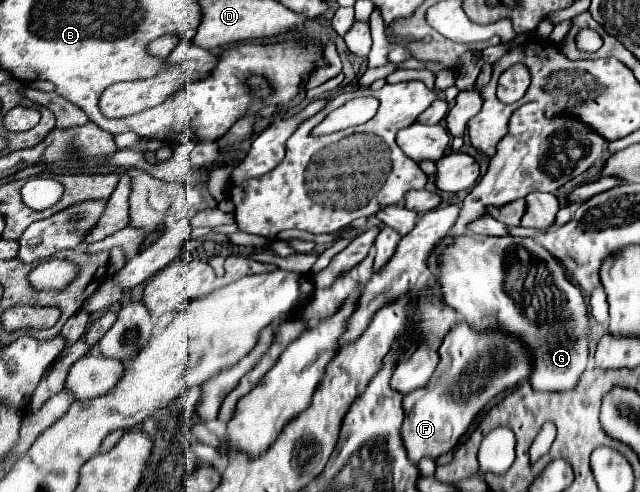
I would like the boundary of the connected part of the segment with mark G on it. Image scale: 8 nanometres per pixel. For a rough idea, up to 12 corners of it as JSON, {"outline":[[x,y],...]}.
{"outline":[[533,238],[429,256],[443,302],[521,336],[545,392],[587,368],[581,290]]}

